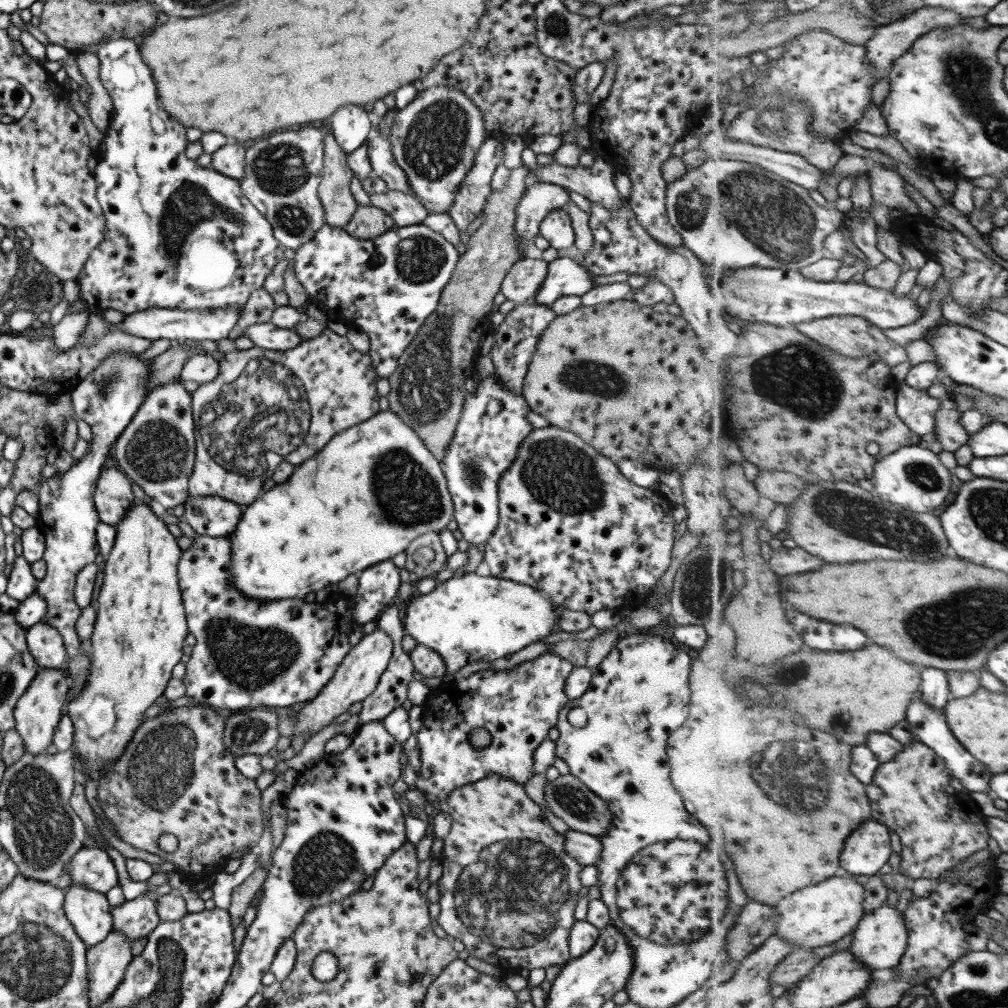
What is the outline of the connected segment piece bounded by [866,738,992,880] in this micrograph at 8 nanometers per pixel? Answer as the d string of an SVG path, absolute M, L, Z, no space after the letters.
M917 738L905 744L905 750L899 752L888 763L882 763L875 774L874 781L866 785L871 798L872 818L885 823L899 837L902 847L899 874L905 874L911 879L937 879L951 868L961 864L965 858L973 856L979 850L989 846L990 830L988 826L973 824L965 806L961 804L961 792L951 788L951 770L946 760L941 758L934 748Z

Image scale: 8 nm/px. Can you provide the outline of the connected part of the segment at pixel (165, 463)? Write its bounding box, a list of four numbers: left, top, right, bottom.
[110,382,196,511]

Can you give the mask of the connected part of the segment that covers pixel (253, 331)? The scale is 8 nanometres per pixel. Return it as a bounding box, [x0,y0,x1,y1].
[242,322,304,350]

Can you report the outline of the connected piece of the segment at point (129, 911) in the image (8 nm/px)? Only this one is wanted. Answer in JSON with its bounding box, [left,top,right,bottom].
[110,894,159,943]

